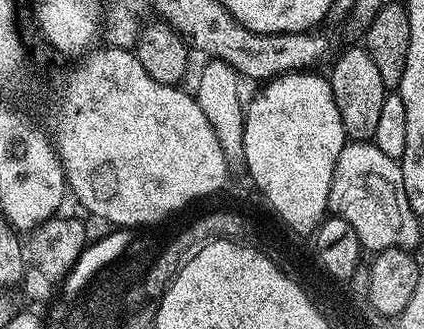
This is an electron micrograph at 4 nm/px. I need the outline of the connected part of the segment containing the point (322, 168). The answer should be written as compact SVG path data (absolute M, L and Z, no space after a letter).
M311 70L288 72L286 76L266 81L260 87L263 89L249 100L243 113L245 170L253 174L253 182L258 182L261 191L267 192L269 204L275 207L277 214L282 214L300 230L315 224L319 215L328 211L327 192L333 182L333 170L337 166L337 158L345 151L341 114L338 113L331 84L326 75L315 74Z

